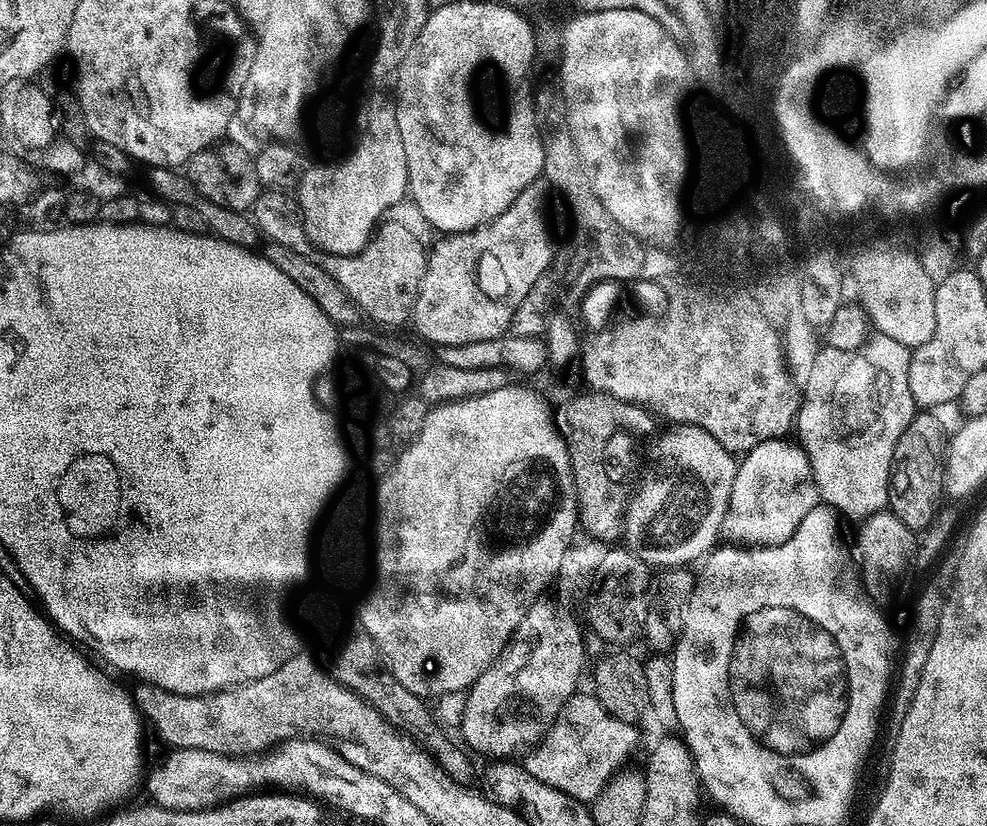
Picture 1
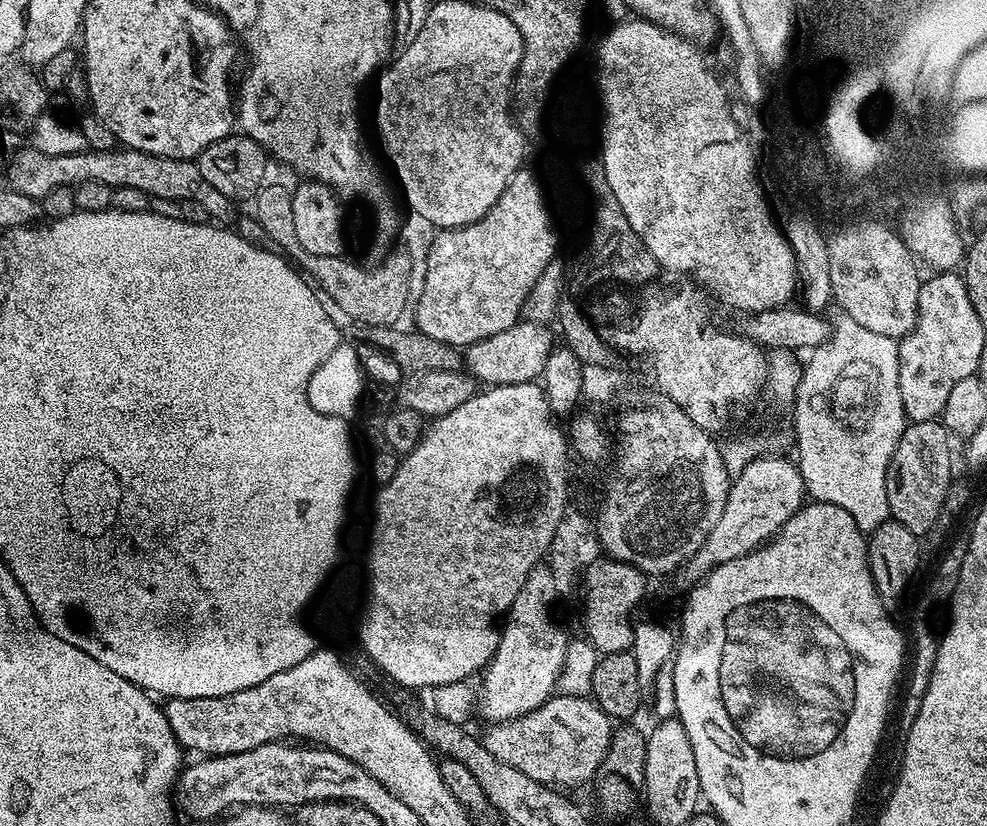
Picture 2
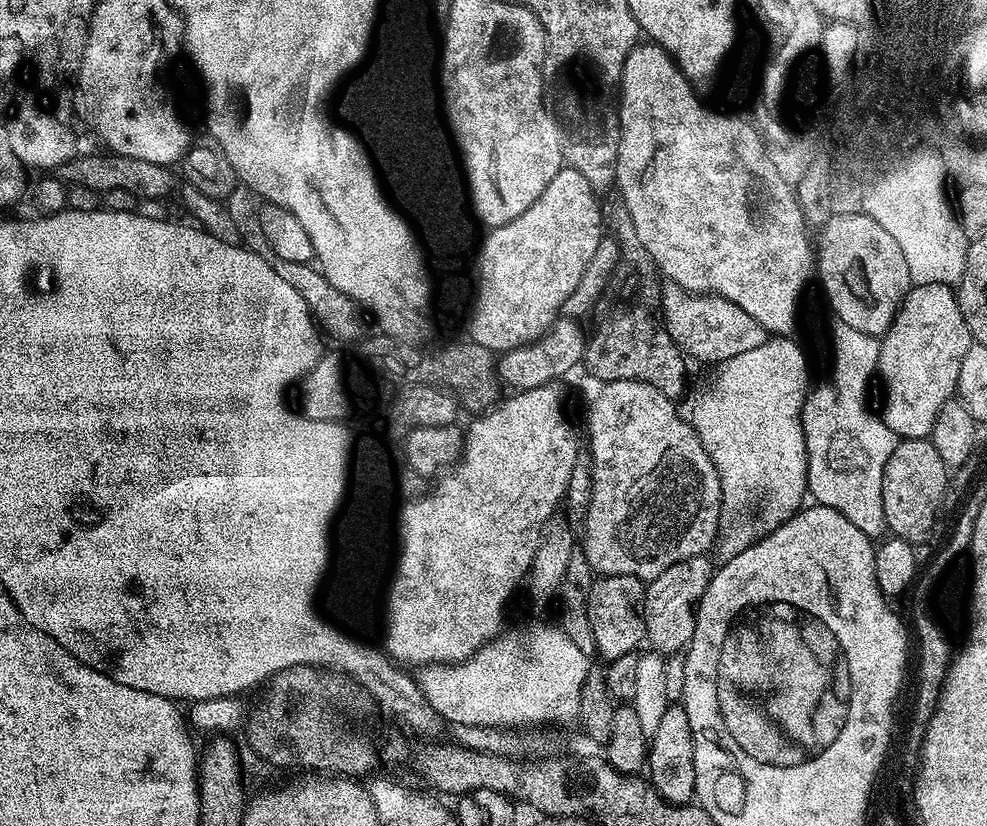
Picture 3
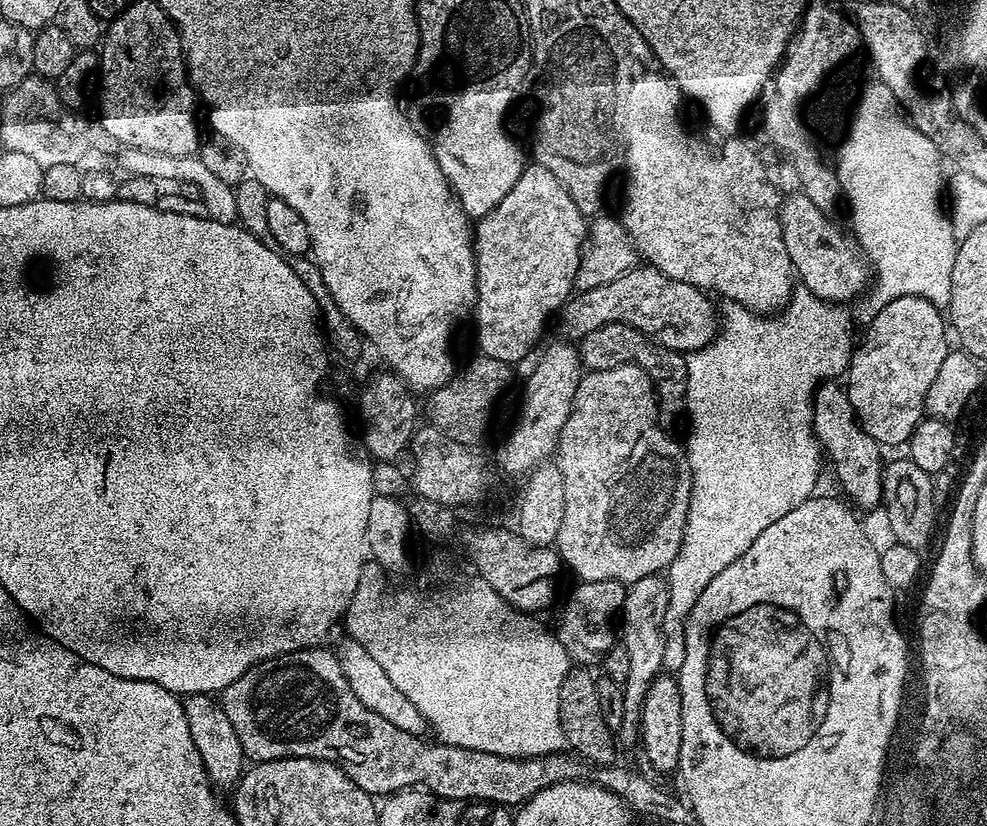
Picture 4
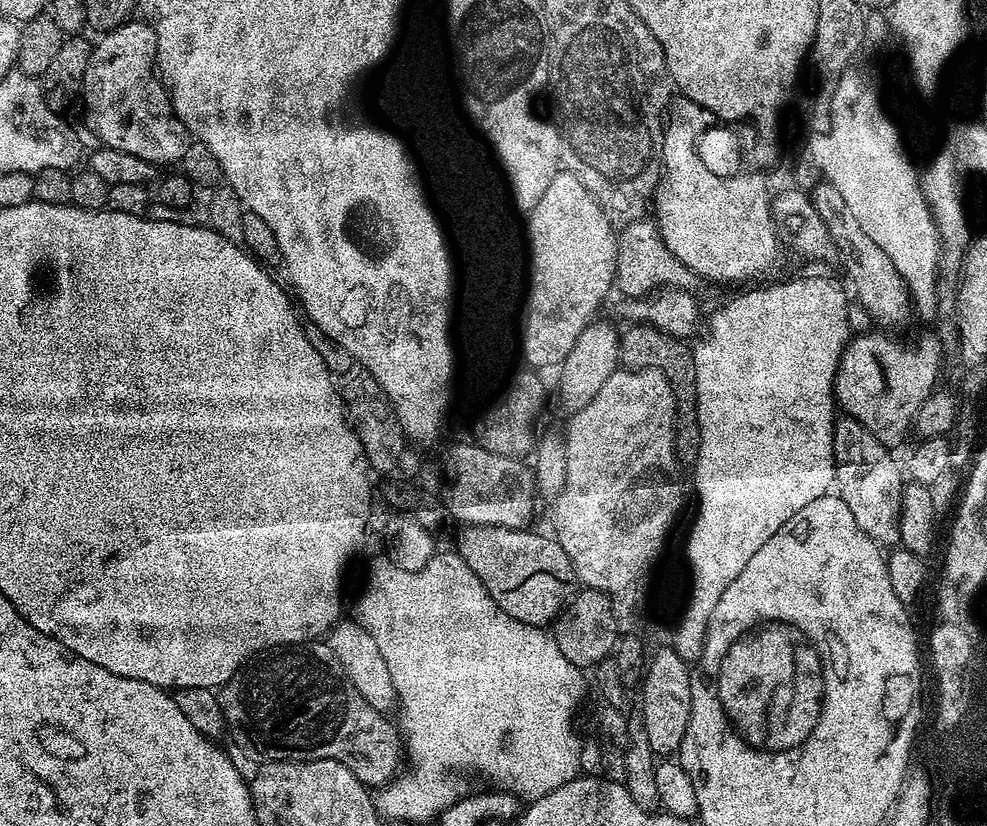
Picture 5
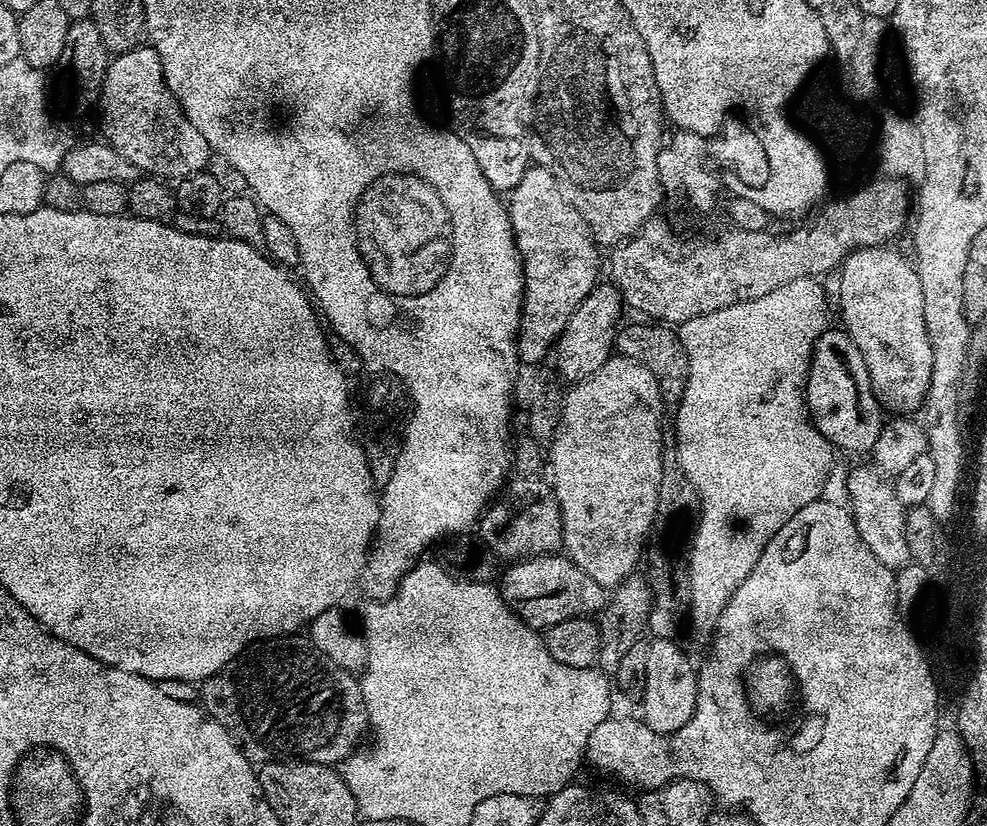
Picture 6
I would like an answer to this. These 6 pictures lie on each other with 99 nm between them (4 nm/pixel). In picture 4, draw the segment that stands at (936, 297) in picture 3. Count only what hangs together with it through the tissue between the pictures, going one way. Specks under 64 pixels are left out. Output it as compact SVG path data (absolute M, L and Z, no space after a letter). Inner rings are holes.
M900 297L891 301L872 324L867 325L864 345L857 347L852 354L846 373L846 389L853 410L865 429L881 446L887 444L907 445L916 425L925 415L924 403L930 385L938 378L938 370L942 370L942 362L948 357L950 332L946 327L945 317L941 309L936 308L926 298Z

